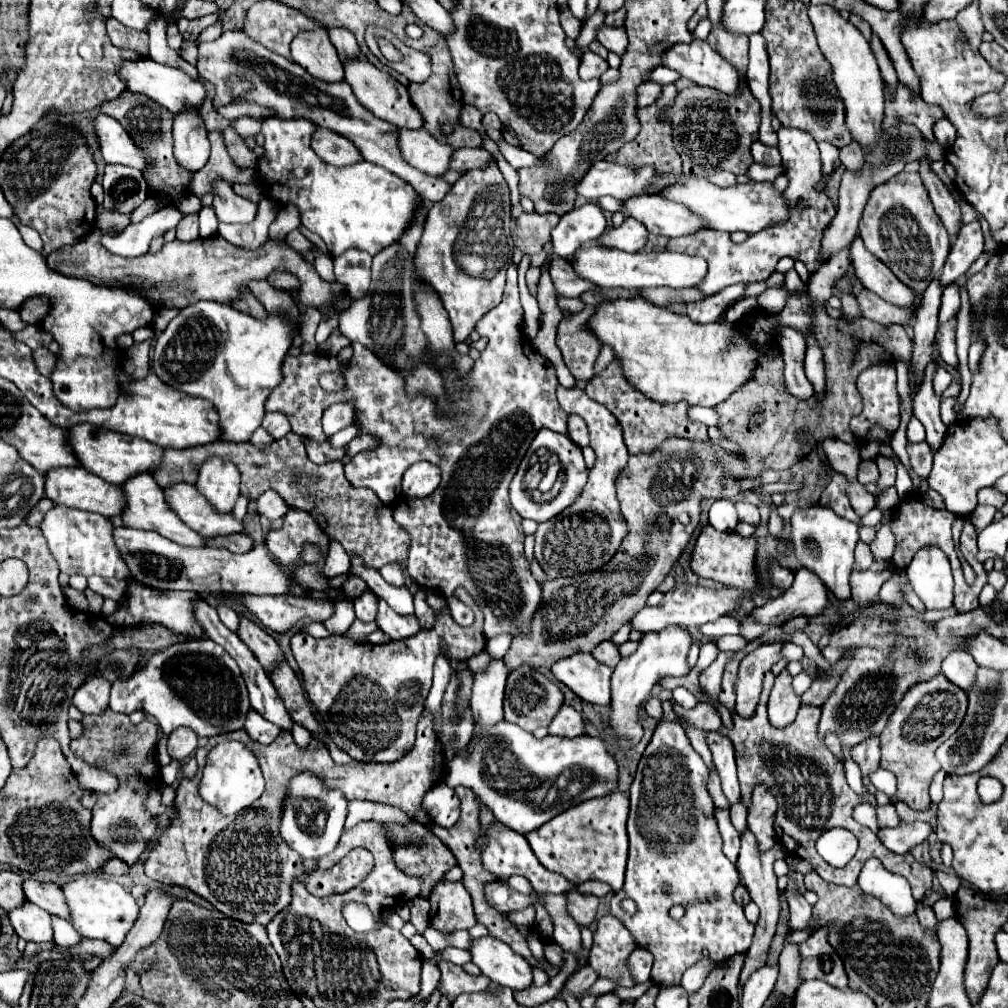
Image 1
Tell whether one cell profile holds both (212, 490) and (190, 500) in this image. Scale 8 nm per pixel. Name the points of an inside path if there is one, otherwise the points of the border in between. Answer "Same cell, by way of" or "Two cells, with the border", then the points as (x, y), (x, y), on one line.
Two cells, with the border (194, 484), (199, 494), (208, 500), (214, 511), (217, 511), (220, 515), (232, 513)

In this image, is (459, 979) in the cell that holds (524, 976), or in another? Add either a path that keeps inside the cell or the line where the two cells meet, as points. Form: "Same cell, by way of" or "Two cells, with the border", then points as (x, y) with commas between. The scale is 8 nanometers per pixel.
Two cells, with the border (480, 973), (487, 976), (487, 978), (489, 978), (489, 980), (491, 980), (492, 983)

